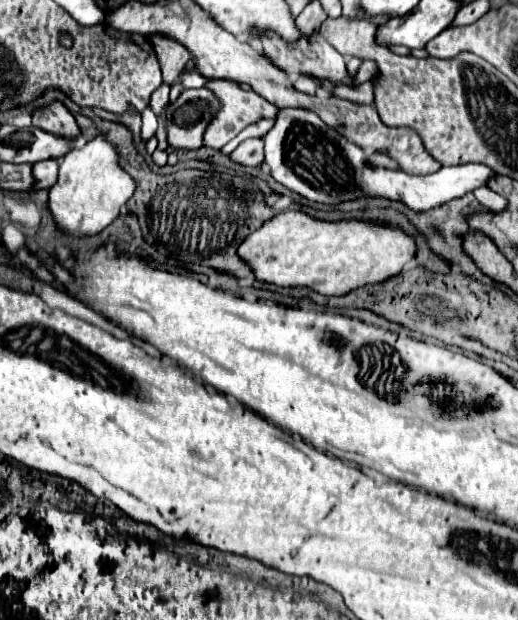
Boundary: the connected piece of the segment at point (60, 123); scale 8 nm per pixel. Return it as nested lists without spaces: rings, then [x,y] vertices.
[[[52,100],[46,106],[36,108],[32,112],[32,124],[46,132],[56,132],[58,136],[76,136],[76,132],[80,132],[72,112],[60,100]]]

